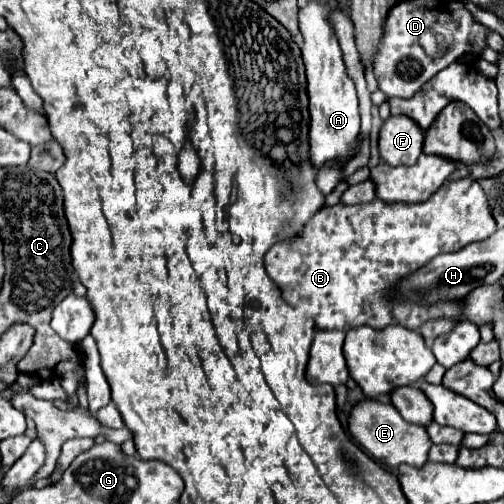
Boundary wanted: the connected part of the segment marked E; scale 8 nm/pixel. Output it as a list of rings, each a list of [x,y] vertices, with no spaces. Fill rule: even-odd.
[[[361,400],[355,404],[349,414],[349,433],[375,462],[387,468],[397,468],[399,464],[421,468],[427,462],[427,454],[433,444],[423,426],[403,420],[391,402],[381,400]]]

